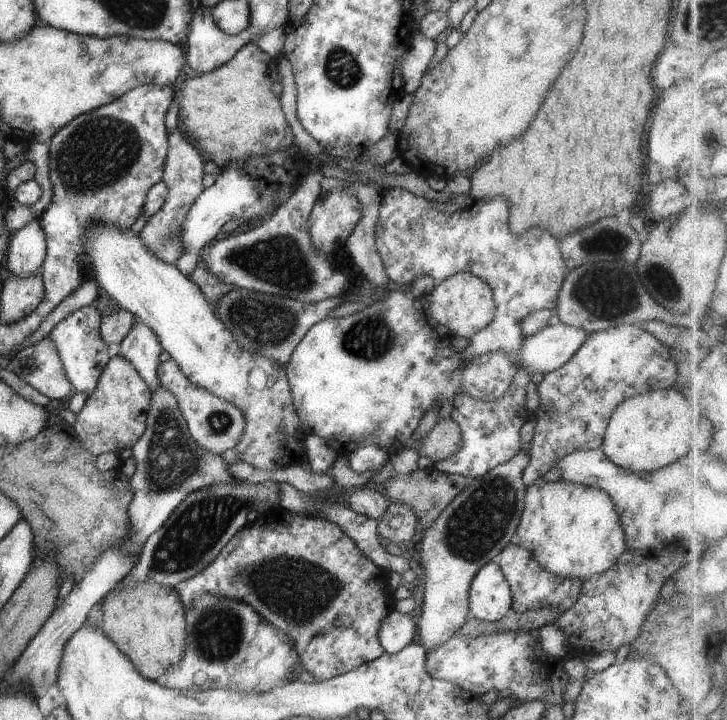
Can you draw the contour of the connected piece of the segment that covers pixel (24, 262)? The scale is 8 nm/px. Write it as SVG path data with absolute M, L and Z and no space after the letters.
M39 220L30 221L24 228L13 232L6 253L6 268L14 277L40 274L47 244Z

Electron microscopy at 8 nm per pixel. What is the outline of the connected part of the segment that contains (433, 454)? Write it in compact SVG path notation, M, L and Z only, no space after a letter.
M449 417L436 423L415 448L420 456L428 457L435 463L456 454L462 446L462 439L460 427Z

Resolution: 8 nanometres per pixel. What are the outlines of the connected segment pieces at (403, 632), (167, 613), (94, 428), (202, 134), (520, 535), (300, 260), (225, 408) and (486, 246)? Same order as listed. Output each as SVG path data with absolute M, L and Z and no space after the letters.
M390 611L382 620L377 635L386 653L397 653L412 643L417 634L416 618L409 613Z
M141 584L118 587L102 598L100 613L89 613L101 631L125 654L144 677L160 680L184 656L186 644L185 608L172 587Z
M113 356L102 369L94 392L76 414L75 438L96 458L108 451L119 456L128 454L145 431L150 399L151 390L134 365L123 356Z
M248 43L222 66L201 75L190 73L180 88L174 88L179 104L179 127L195 142L206 161L215 162L220 170L224 170L229 162L246 162L250 155L262 156L295 144L293 130L281 107L283 80L278 68L279 57L271 57L257 44Z
M540 477L525 489L524 508L514 539L518 546L531 552L545 571L582 582L612 568L628 549L624 527L610 495L562 478L546 482Z
M313 179L302 182L264 224L257 224L252 230L236 236L222 236L204 246L201 261L222 283L269 295L278 294L303 303L344 294L352 281L332 264L334 254L328 255L313 247L307 229L312 207L322 194L321 187L315 185Z
M172 359L160 362L157 375L161 384L171 390L173 395L176 395L190 436L198 446L206 449L209 453L221 455L238 444L242 434L245 433L246 421L242 411L235 404L218 398L214 396L214 393L190 382Z
M400 187L386 188L382 192L375 242L389 280L396 284L410 284L415 278L429 274L438 283L450 275L461 272L477 276L487 282L492 289L497 309L490 324L471 336L468 347L461 352L463 361L468 362L476 355L483 355L488 351L504 351L509 355L517 355L524 338L519 322L540 309L556 310L560 288L571 271L563 259L559 240L538 227L515 235L510 230L509 222L506 222L509 210L508 202L503 196L481 201L469 194L452 195L444 191L446 202L441 203L414 196Z

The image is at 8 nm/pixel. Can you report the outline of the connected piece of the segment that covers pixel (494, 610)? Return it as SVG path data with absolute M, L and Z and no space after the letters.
M490 561L472 579L469 590L469 617L497 621L509 613L513 596L499 564Z

